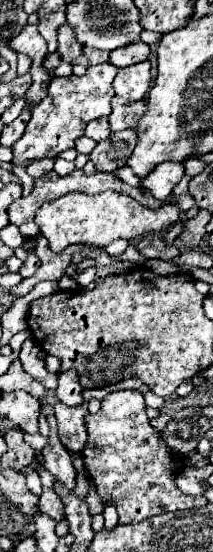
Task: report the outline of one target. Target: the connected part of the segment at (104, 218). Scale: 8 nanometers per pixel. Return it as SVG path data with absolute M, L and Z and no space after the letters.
M69 192L59 200L51 200L41 204L39 212L35 214L35 224L41 228L41 234L49 240L49 248L61 252L69 244L93 244L93 246L107 246L115 238L135 240L147 232L161 232L171 228L179 220L177 204L165 204L157 210L149 210L141 206L137 200L123 192L101 192L95 196Z

